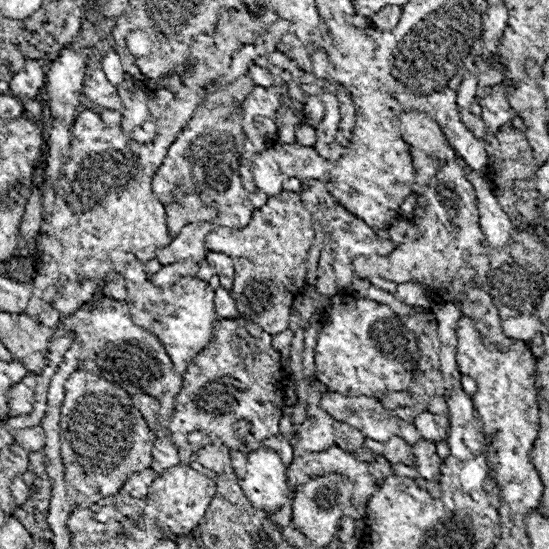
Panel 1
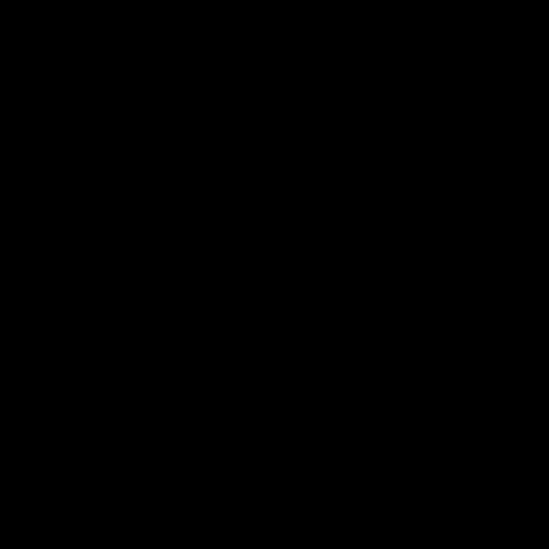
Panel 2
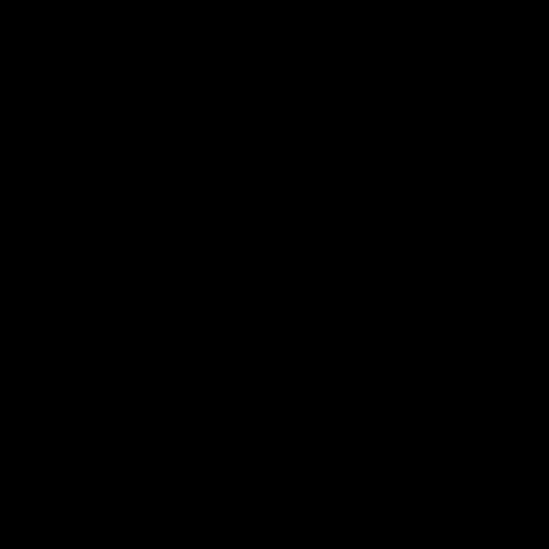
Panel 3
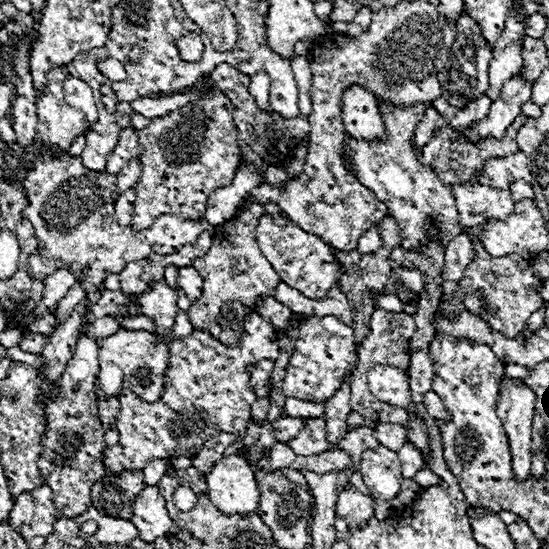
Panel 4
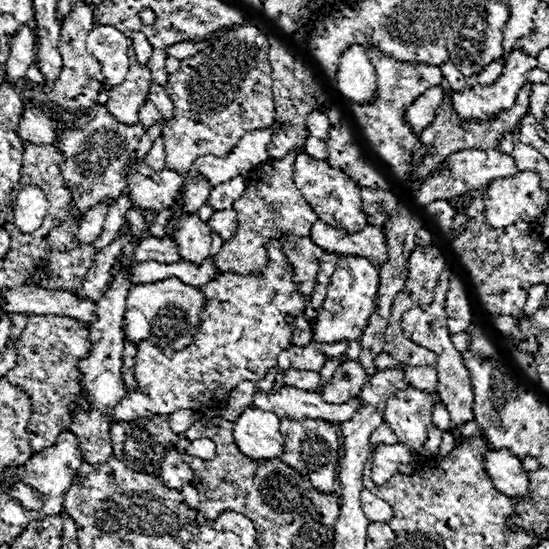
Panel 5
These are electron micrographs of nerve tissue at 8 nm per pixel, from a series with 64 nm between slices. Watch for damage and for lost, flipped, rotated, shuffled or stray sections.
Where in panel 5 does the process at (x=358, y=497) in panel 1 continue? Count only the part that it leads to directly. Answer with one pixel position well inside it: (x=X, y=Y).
(x=386, y=459)

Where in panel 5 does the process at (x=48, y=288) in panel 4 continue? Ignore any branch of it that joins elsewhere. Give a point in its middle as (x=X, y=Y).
(x=91, y=227)

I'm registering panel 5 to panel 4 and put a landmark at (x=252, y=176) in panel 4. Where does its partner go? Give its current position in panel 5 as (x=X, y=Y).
(x=289, y=116)

